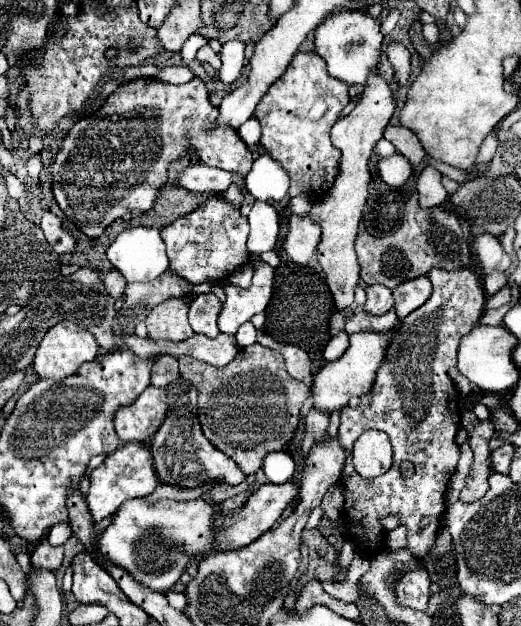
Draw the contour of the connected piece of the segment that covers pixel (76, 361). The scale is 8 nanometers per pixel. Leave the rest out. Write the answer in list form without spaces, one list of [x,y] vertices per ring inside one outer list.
[[[64,320],[46,332],[46,336],[42,338],[42,342],[36,350],[32,368],[38,372],[40,378],[64,380],[66,376],[74,374],[84,362],[92,362],[98,356],[98,350],[100,350],[100,346],[96,344],[96,338],[88,330],[80,328],[78,324],[72,324],[70,320]]]

